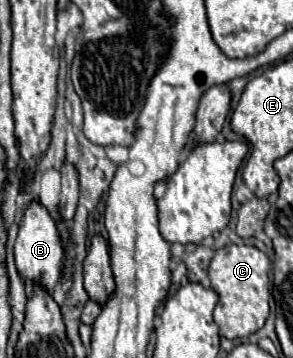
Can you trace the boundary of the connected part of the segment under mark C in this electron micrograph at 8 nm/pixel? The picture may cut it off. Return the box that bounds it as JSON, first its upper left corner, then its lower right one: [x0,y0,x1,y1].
[209,245,269,337]

